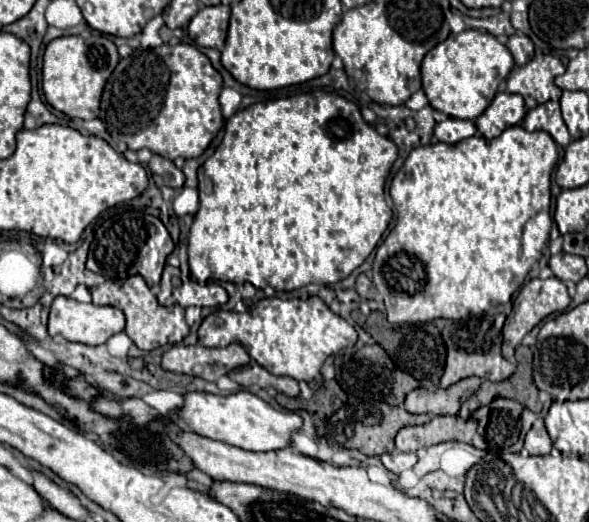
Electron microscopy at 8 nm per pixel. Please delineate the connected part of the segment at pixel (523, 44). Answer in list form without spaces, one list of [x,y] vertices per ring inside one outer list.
[[[514,33],[514,35],[508,39],[506,47],[510,49],[516,65],[524,65],[524,63],[530,61],[532,55],[534,55],[534,45],[532,45],[532,41],[530,41],[526,35],[522,35],[522,33]]]

